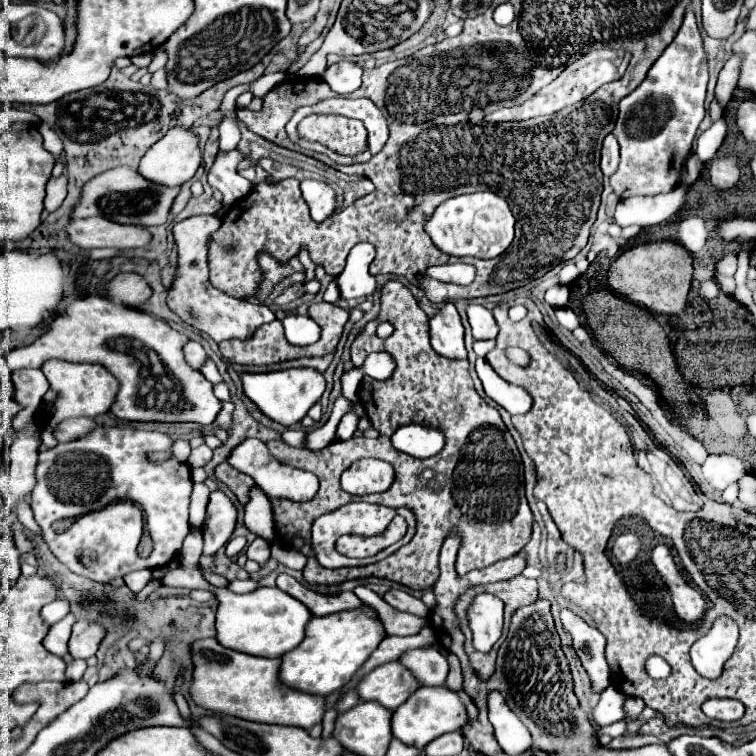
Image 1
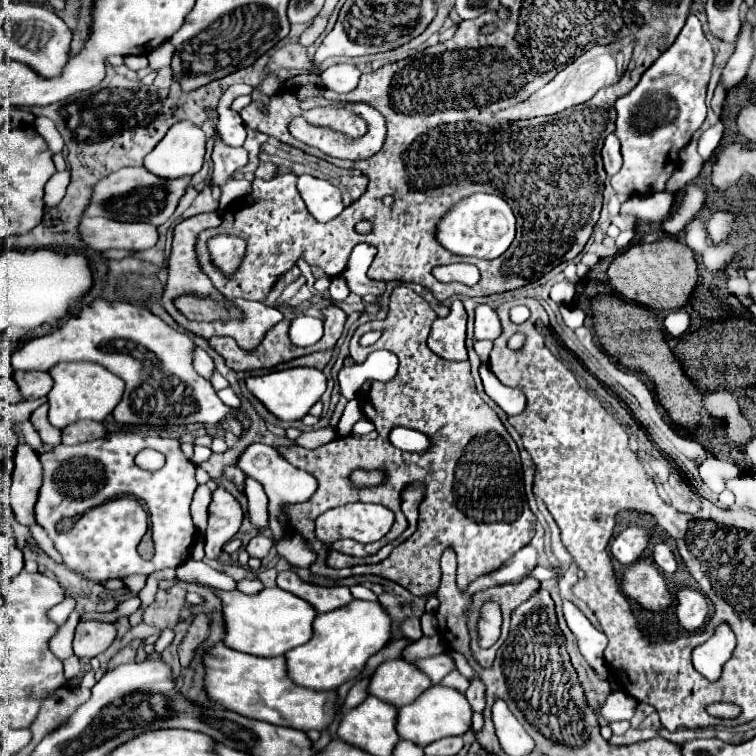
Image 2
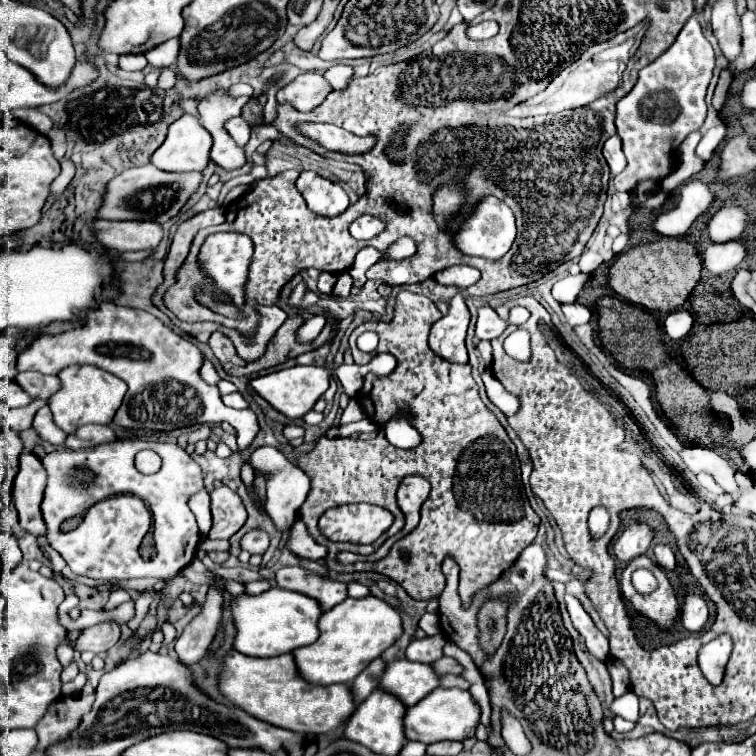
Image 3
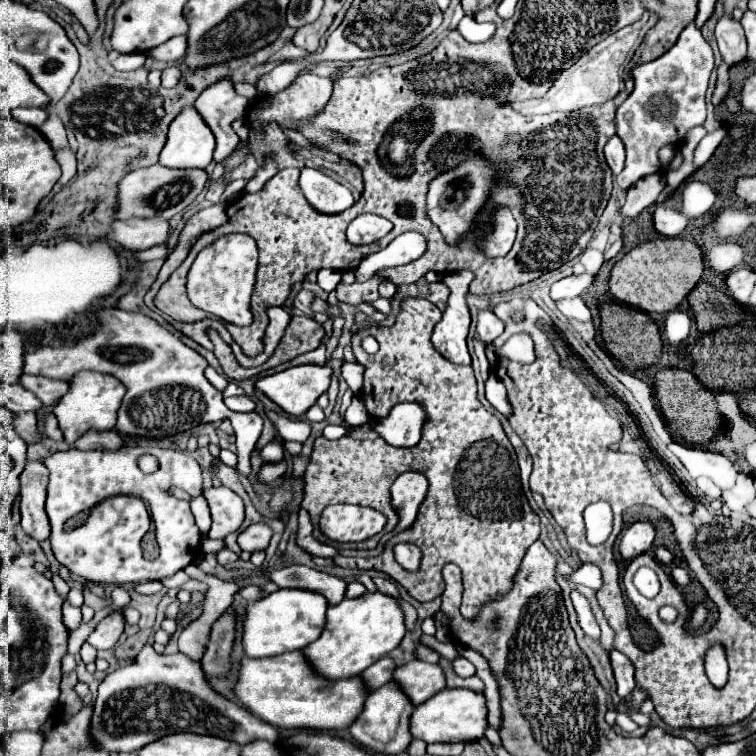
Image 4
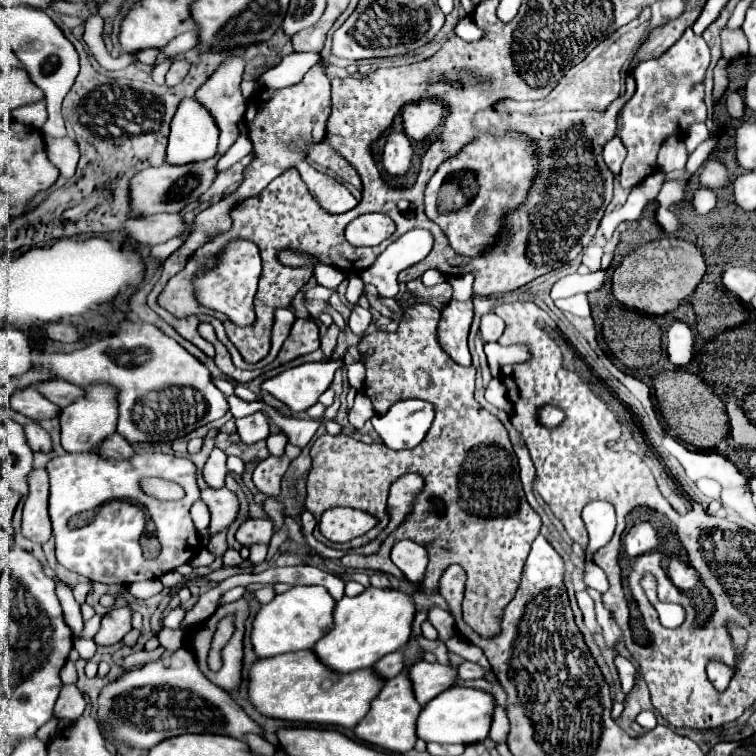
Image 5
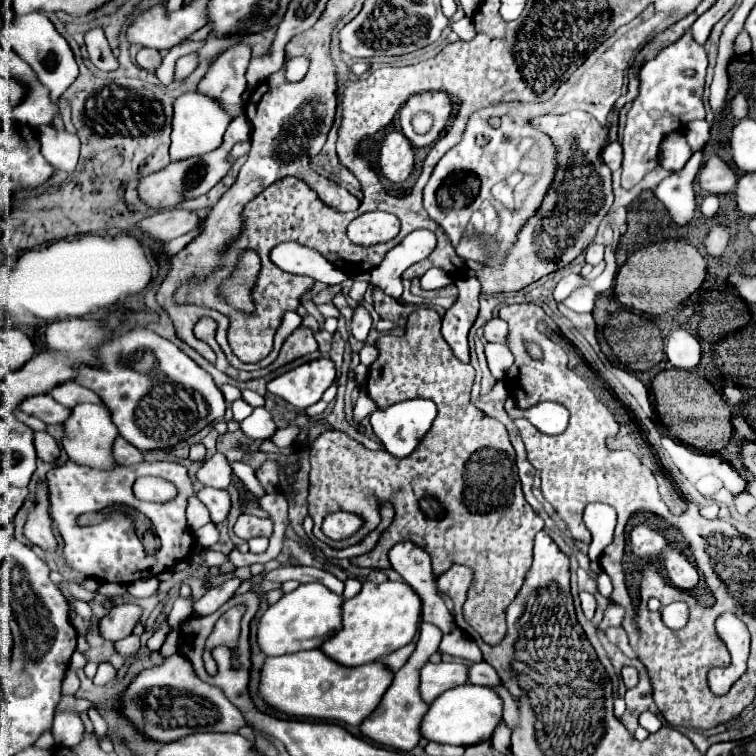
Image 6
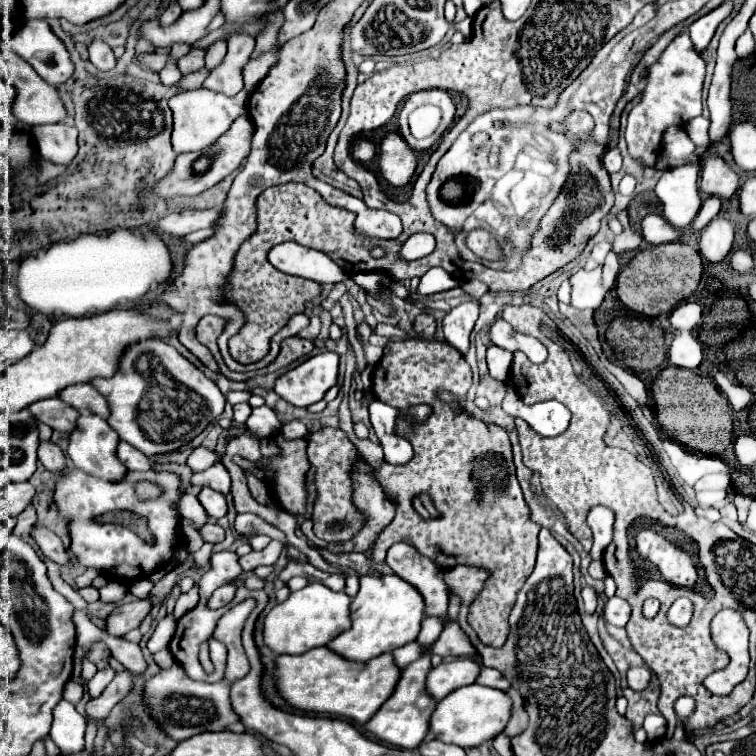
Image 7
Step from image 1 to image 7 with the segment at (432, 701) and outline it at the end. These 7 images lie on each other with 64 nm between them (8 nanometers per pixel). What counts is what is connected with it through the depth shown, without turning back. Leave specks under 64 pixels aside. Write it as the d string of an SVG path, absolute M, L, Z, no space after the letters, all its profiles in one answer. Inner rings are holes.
M478 684L462 686L458 690L452 690L446 698L436 704L430 716L430 732L436 740L442 740L446 744L456 744L462 748L480 746L504 730L510 716L510 704L510 698L504 696L502 690Z

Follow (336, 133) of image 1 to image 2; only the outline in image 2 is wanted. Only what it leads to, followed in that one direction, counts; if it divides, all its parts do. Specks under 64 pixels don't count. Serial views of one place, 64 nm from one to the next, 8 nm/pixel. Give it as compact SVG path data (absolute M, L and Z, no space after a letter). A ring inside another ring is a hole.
M314 108L304 112L304 118L312 126L320 128L330 128L334 132L340 132L348 138L362 138L367 132L366 122L354 115L352 112L346 112L346 109L338 108Z

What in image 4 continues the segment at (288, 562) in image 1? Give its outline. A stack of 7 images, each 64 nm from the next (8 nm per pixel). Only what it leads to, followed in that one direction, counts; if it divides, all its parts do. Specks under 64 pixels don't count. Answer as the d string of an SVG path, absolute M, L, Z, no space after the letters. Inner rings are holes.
M301 508L298 514L298 528L296 530L296 544L312 554L312 556L322 556L322 558L330 558L334 556L338 550L332 550L330 546L324 546L324 543L318 542L314 538L312 521L310 520L310 515L308 512Z

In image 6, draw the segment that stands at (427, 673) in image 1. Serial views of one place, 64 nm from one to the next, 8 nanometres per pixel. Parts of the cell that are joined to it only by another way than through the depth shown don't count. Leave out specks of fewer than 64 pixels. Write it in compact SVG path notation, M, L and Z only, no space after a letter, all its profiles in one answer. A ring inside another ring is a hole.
M480 662L480 664L468 666L468 682L480 684L480 686L496 686L496 684L500 684L500 678L490 664Z

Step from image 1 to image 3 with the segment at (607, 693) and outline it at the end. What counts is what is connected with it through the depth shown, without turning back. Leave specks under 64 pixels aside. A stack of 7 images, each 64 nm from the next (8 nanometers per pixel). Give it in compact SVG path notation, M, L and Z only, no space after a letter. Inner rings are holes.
M626 692L624 696L614 698L614 702L608 706L612 716L620 716L630 722L638 722L638 696L632 692Z

